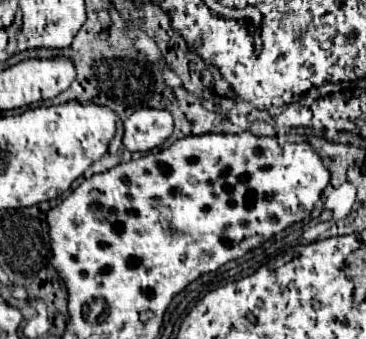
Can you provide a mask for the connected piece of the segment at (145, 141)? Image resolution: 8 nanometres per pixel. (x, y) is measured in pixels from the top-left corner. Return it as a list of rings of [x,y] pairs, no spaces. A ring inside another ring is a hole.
[[[141,108],[123,120],[123,146],[129,152],[147,152],[161,146],[173,132],[173,118],[167,110]]]

